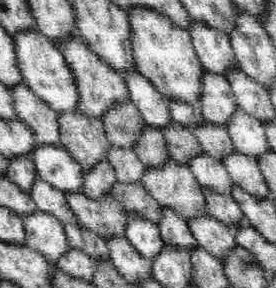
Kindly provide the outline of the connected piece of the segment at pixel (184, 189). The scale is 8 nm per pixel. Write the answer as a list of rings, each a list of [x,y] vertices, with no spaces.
[[[171,158],[162,166],[148,166],[141,184],[161,205],[172,209],[183,219],[208,214],[201,185],[186,164]]]

